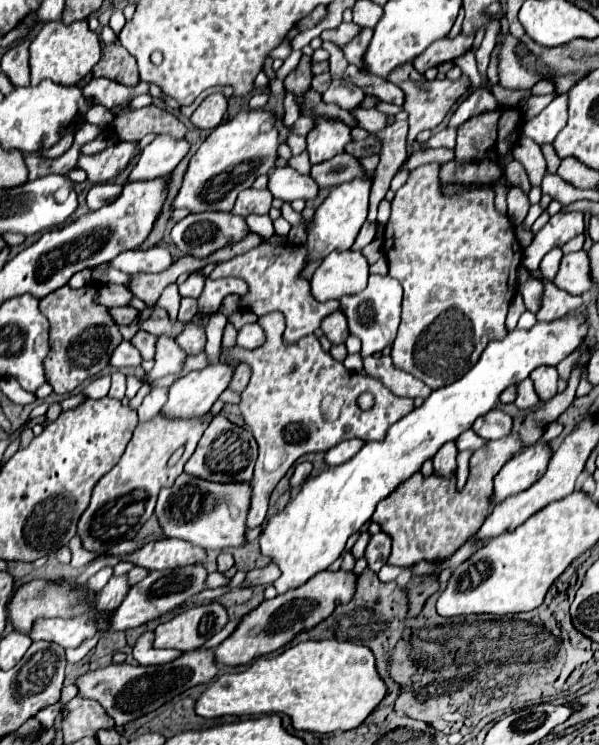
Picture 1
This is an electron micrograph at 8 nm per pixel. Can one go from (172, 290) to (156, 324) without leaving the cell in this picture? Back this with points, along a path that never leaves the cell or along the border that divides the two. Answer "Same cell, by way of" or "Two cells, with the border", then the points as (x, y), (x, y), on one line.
Two cells, with the border (157, 305), (159, 307), (164, 308), (164, 310), (168, 311), (171, 321), (175, 321), (176, 319)

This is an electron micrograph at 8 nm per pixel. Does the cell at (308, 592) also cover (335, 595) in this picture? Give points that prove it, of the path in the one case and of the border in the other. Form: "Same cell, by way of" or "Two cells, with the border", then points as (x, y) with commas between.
Same cell, by way of (322, 594)

